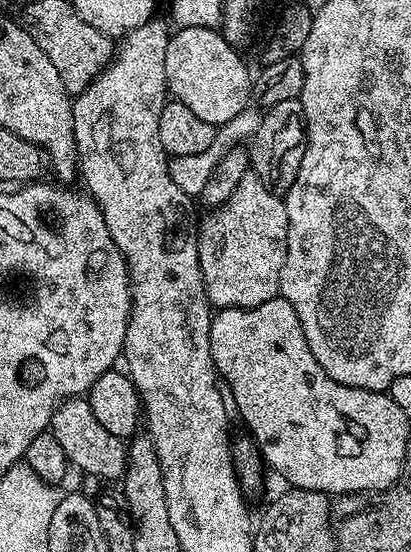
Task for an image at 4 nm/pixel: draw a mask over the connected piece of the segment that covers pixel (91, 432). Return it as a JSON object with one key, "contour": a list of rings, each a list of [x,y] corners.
{"contour":[[[72,398],[63,401],[51,415],[50,432],[61,442],[61,450],[65,450],[68,465],[72,469],[80,468],[88,477],[118,481],[127,470],[127,444],[120,437],[109,434],[93,410],[89,410],[86,398]]]}

